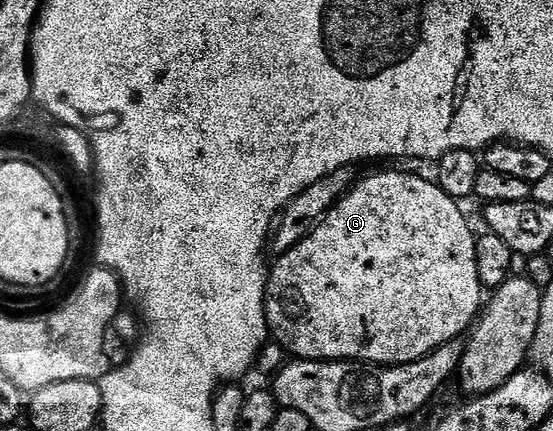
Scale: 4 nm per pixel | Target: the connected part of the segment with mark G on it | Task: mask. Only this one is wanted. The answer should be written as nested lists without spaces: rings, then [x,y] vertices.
[[[392,169],[389,173],[372,173],[369,177],[361,176],[356,184],[329,209],[328,214],[319,221],[310,235],[303,237],[290,251],[275,258],[276,266],[274,264],[271,266],[268,286],[264,288],[264,314],[268,320],[269,334],[282,348],[289,349],[292,352],[291,356],[296,359],[354,361],[367,363],[372,367],[405,365],[422,359],[438,347],[449,345],[451,341],[463,338],[481,312],[482,290],[476,262],[477,234],[472,233],[463,211],[460,210],[460,205],[461,202],[457,198],[446,195],[446,191],[442,191],[435,180],[427,181],[426,178],[419,177],[416,173],[399,173],[398,170]]]

